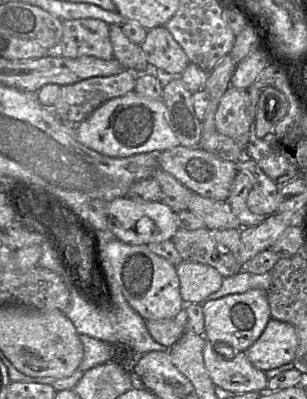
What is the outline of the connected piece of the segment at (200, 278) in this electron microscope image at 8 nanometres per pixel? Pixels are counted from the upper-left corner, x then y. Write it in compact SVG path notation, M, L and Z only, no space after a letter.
M181 261L175 269L180 295L186 305L203 304L209 295L220 289L223 282L222 275L207 264Z

